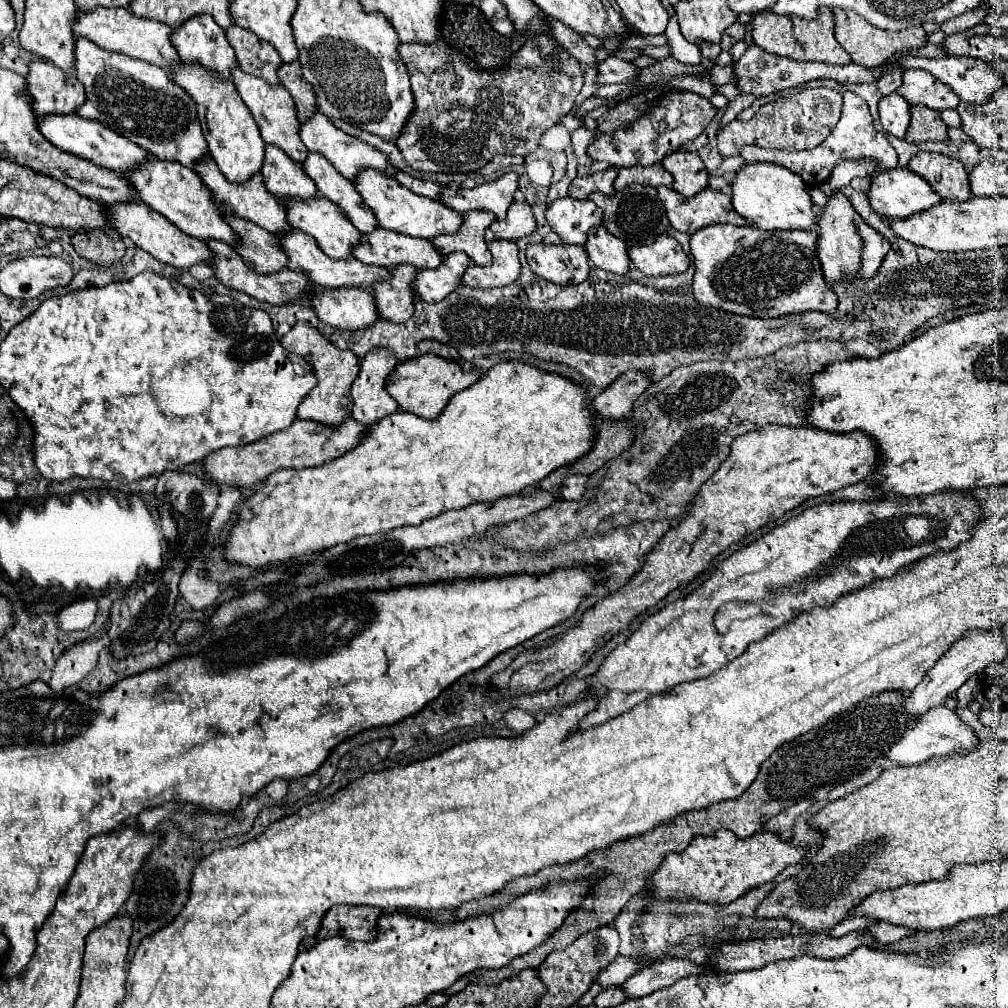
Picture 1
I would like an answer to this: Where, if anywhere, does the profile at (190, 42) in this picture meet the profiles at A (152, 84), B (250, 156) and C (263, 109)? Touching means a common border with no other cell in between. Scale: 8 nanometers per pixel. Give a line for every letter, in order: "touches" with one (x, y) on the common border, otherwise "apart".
A: apart
B: touches (206, 67)
C: touches (230, 70)

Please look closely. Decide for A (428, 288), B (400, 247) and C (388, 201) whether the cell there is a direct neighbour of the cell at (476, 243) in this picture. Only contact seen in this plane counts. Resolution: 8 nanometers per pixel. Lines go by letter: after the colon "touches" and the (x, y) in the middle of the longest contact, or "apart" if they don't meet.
A: touches (461, 252)
B: touches (436, 248)
C: touches (452, 232)

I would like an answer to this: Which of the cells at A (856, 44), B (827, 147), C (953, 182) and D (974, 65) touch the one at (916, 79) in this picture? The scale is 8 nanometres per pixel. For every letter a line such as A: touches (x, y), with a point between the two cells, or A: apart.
A: apart
B: apart
C: apart
D: touches (936, 79)

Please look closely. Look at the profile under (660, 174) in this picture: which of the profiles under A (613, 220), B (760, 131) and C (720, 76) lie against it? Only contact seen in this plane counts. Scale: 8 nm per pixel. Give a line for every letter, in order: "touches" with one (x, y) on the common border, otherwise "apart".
A: touches (637, 183)
B: apart
C: apart

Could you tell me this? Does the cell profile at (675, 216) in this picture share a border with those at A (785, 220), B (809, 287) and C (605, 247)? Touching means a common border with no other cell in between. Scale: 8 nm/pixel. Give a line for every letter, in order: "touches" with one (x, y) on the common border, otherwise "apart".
A: touches (736, 210)
B: touches (719, 223)
C: apart

